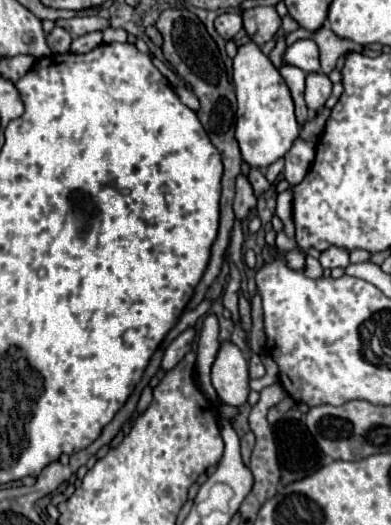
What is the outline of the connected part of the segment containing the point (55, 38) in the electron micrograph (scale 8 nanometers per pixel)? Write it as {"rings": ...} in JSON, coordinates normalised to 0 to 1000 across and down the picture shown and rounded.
{"rings":[[[141,51],[141,55],[130,59],[130,67],[120,70],[125,93],[130,93],[136,101],[176,101],[182,78],[187,78],[182,63],[166,59],[166,55],[156,55],[156,51]]]}

